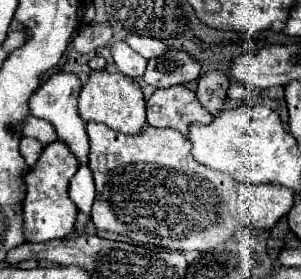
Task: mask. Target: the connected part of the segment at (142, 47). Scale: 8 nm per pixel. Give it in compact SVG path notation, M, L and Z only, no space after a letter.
M129 34L125 36L125 42L135 50L139 52L143 58L153 58L153 56L161 56L161 52L165 52L165 44L155 40L155 38L147 38L147 36L137 36L137 34Z

